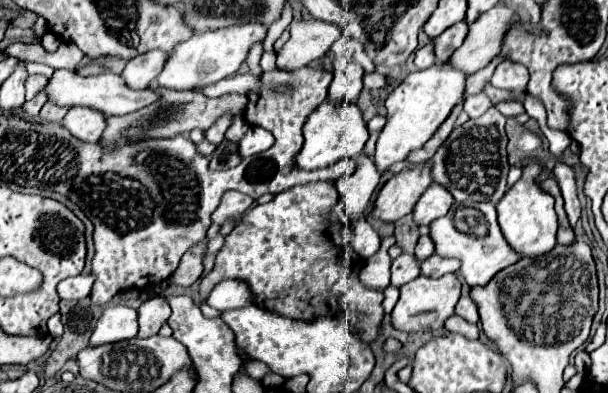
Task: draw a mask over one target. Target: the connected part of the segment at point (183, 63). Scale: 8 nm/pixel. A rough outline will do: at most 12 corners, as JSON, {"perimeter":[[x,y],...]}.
{"perimeter":[[260,24],[194,34],[168,56],[156,84],[192,90],[232,76]]}

